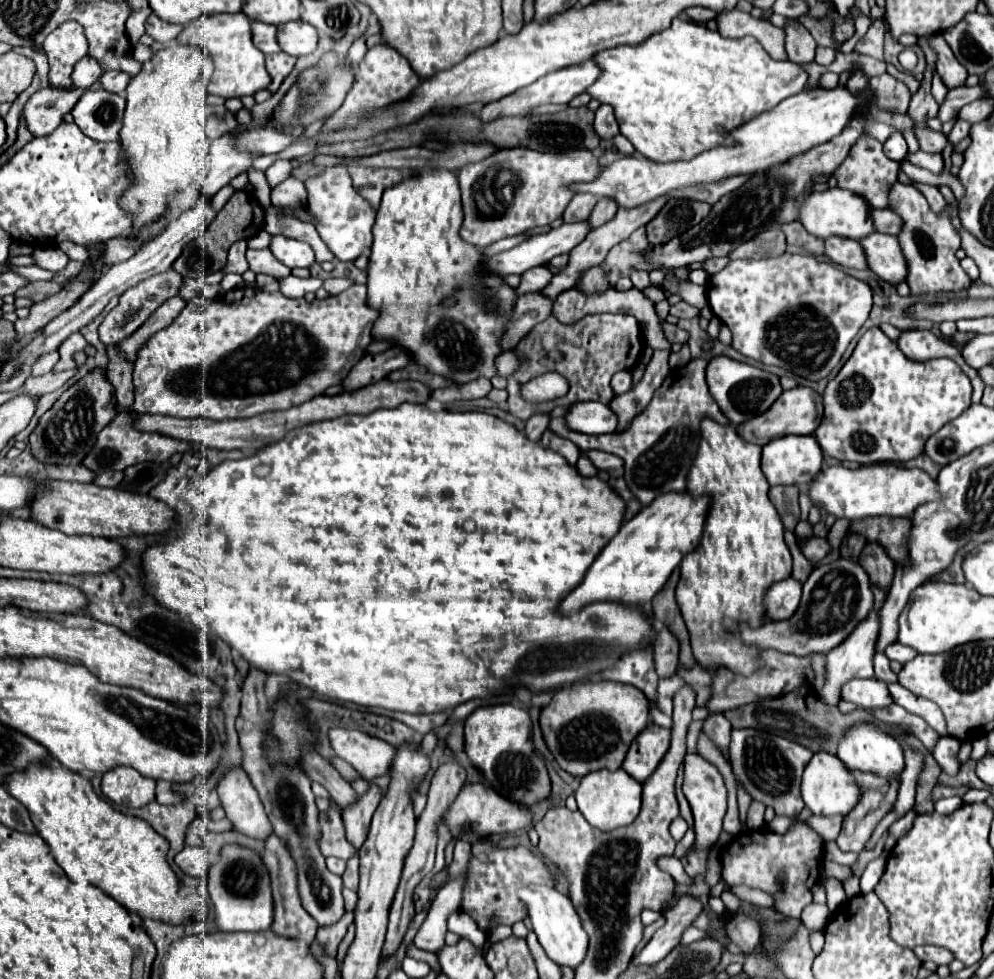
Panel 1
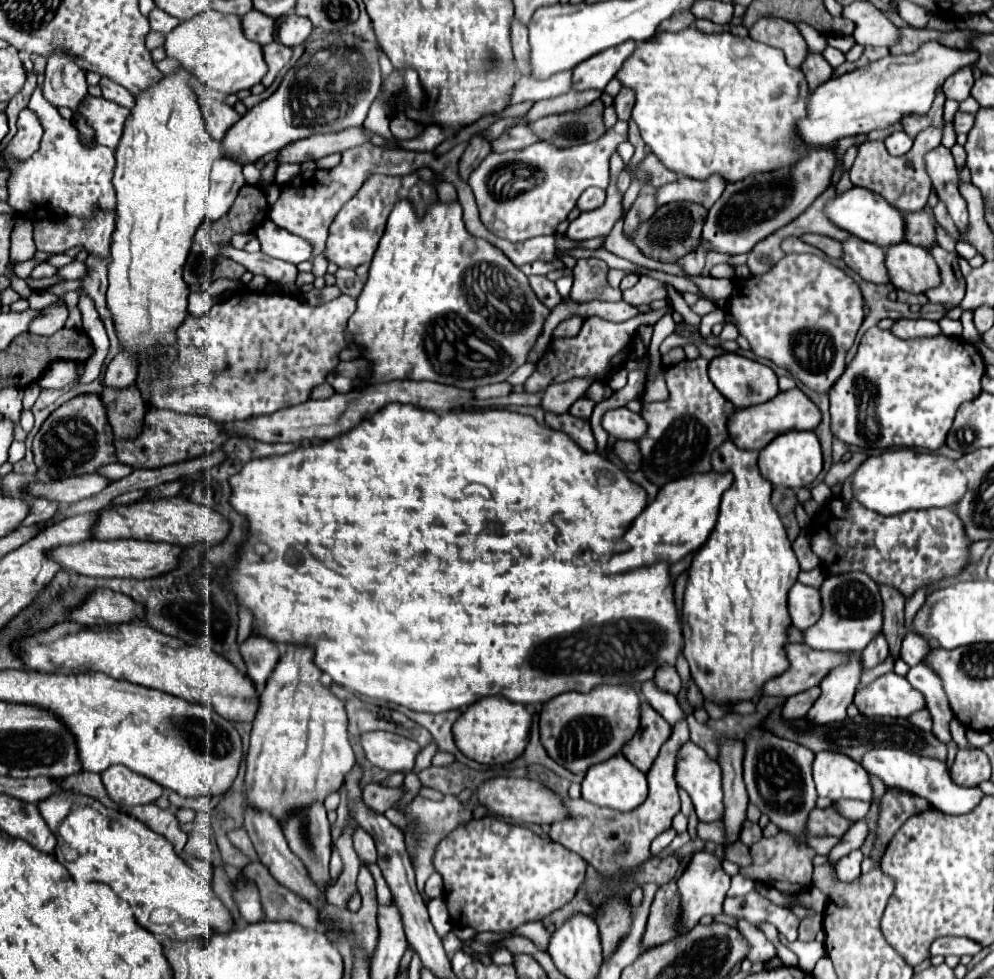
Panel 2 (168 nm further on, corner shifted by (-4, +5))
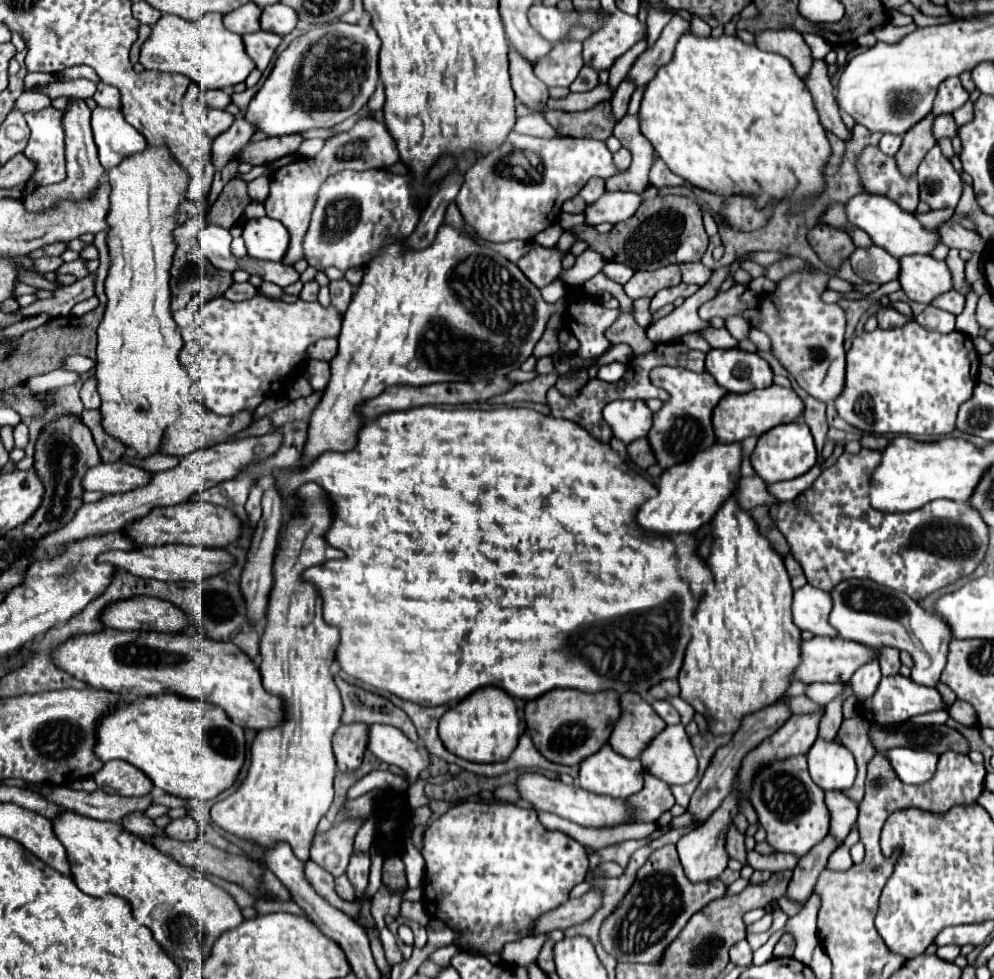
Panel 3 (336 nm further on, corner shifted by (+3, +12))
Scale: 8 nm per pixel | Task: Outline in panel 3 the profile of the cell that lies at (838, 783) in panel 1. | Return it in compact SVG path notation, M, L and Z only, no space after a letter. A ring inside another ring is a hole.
M816 739L806 757L812 781L824 791L846 791L852 787L856 777L856 763L852 753L842 743Z

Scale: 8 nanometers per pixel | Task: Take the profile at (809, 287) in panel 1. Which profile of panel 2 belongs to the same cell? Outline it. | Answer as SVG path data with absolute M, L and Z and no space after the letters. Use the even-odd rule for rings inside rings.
M787 254L775 266L771 266L771 270L767 270L765 274L753 274L749 278L733 278L733 284L735 284L735 290L729 296L729 300L727 300L727 312L733 316L739 334L747 338L753 354L759 356L759 358L767 358L773 364L789 370L791 376L799 378L805 386L809 386L809 388L813 388L817 392L827 392L835 384L835 380L843 374L843 370L845 370L845 354L853 346L853 340L857 336L857 330L859 330L859 326L863 322L863 306L865 306L865 300L863 300L863 294L861 294L861 286L845 270L833 266L831 262L827 262L827 260L823 260L823 258L815 256L815 254Z

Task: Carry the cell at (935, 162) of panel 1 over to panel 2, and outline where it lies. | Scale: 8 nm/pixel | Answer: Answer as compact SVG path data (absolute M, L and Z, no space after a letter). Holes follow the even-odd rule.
M937 146L925 154L925 170L937 190L939 198L947 204L947 210L959 230L959 238L965 240L965 232L969 228L967 206L957 188L957 166L953 154L945 146Z

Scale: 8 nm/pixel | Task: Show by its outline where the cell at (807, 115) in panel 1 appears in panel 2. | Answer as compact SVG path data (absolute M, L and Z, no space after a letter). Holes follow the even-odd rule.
M927 42L923 44L915 54L901 54L901 56L885 56L879 62L867 64L863 68L857 68L853 72L847 72L837 78L829 78L827 82L819 84L815 90L809 92L807 96L807 116L803 116L797 124L797 136L801 144L805 146L823 146L837 142L845 136L855 136L855 134L867 134L871 130L879 128L889 128L893 122L901 120L909 112L925 114L935 98L935 90L949 78L955 70L973 64L977 60L977 54L971 50L953 50L945 48L937 42Z

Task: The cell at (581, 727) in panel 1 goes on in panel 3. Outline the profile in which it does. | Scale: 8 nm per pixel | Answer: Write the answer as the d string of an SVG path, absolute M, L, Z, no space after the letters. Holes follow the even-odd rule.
M552 689L526 703L524 721L534 747L552 763L578 765L582 759L600 751L620 717L618 695L612 691L584 693L578 689Z

